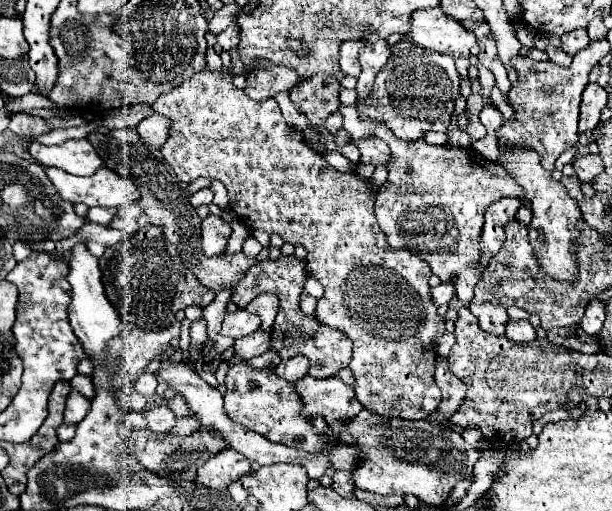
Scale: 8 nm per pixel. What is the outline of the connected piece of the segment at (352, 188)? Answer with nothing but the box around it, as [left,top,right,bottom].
[152,69,444,419]

